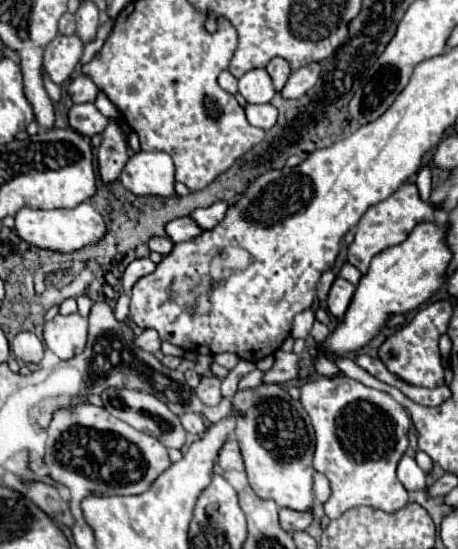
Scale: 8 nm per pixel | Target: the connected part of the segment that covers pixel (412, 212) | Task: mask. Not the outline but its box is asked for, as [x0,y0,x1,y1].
[347,182,439,274]

